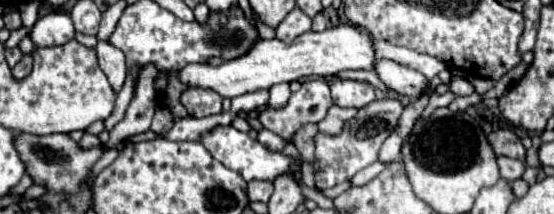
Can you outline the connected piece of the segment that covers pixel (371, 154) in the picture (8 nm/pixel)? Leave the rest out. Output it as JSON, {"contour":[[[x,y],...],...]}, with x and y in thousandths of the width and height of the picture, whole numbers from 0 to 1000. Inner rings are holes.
{"contour":[[[691,458],[691,467],[677,467],[666,495],[652,505],[644,523],[644,542],[637,561],[630,561],[630,579],[623,579],[619,617],[612,636],[587,636],[587,626],[572,626],[569,645],[569,766],[572,766],[572,813],[569,813],[569,860],[576,888],[587,879],[601,879],[608,860],[616,860],[619,841],[637,832],[648,794],[662,785],[666,766],[673,766],[681,748],[681,710],[688,692],[688,673],[709,626],[709,598],[717,598],[717,561],[724,551],[724,523],[731,514],[731,495],[713,467],[713,458]]]}

